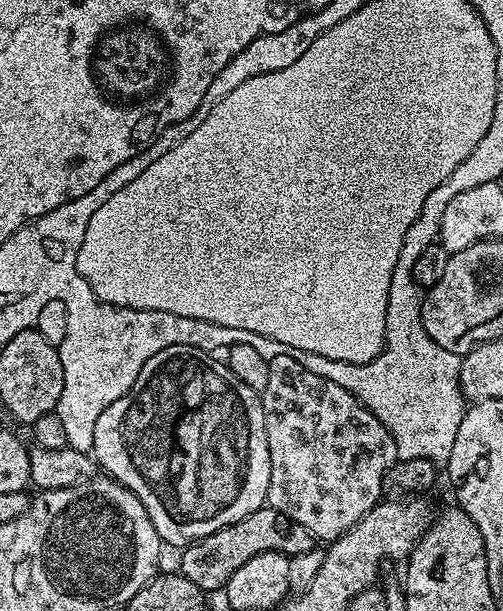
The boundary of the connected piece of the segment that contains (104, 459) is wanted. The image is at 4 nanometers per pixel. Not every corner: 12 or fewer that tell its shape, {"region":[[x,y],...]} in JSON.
{"region":[[167,346],[92,457],[166,544],[245,515],[230,381]]}

